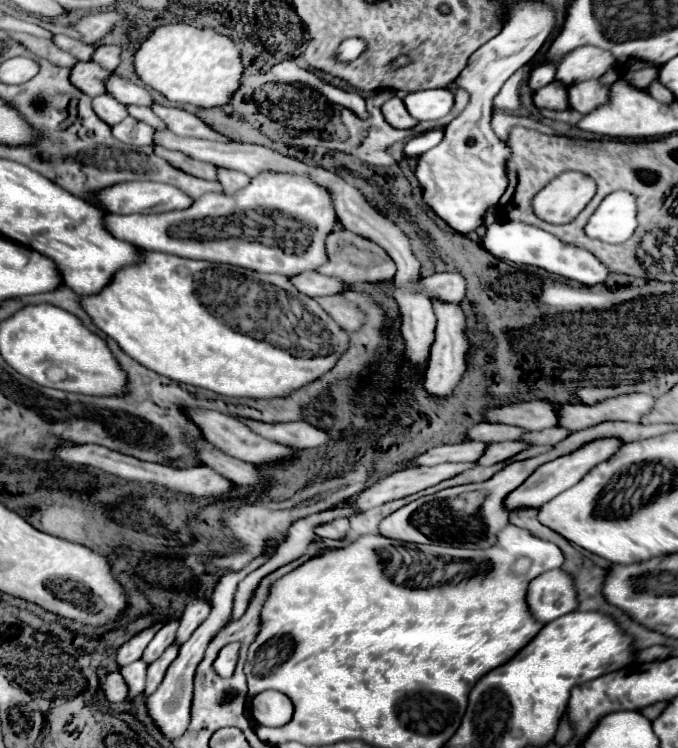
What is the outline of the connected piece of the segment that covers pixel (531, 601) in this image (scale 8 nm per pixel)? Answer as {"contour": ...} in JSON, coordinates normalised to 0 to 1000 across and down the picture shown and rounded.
{"contour":[[[811,762],[796,767],[779,783],[779,810],[791,829],[808,834],[853,813],[850,786],[844,786],[844,770],[832,762]]]}

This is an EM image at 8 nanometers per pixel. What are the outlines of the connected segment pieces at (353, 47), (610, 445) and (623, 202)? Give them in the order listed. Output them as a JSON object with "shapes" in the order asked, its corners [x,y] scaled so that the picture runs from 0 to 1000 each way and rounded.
{"shapes":[[[[510,53],[510,56],[501,59],[501,64],[496,70],[496,78],[504,80],[504,83],[516,83],[522,75],[528,78],[537,70],[537,64],[540,64],[537,53]]],[[[909,586],[879,588],[879,591],[873,591],[873,594],[858,596],[858,599],[850,602],[850,604],[838,607],[838,610],[829,610],[829,612],[820,612],[820,615],[802,620],[802,623],[794,626],[770,650],[764,650],[758,658],[752,658],[752,660],[746,663],[743,676],[749,679],[749,684],[758,684],[761,679],[796,679],[796,674],[805,674],[808,668],[814,668],[817,663],[823,663],[823,660],[832,658],[835,652],[844,652],[844,647],[853,647],[861,634],[867,634],[879,620],[897,615],[914,596],[917,596],[917,591],[909,588]]],[[[909,255],[894,262],[883,277],[861,305],[864,316],[897,326],[923,324],[941,302],[937,263],[922,255]]]]}

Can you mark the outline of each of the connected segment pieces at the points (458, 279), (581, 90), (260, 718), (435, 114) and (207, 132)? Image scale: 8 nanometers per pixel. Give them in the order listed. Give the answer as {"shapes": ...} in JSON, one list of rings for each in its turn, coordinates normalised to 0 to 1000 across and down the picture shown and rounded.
{"shapes":[[[[655,364],[622,372],[622,385],[631,396],[643,396],[658,404],[678,404],[687,396],[687,374],[678,364]]],[[[861,107],[838,115],[838,131],[841,131],[841,144],[867,152],[897,139],[900,115],[885,115],[882,107]]],[[[407,922],[383,925],[372,936],[372,957],[386,971],[416,971],[431,960],[431,939],[422,928]]],[[[622,120],[602,126],[596,139],[614,160],[646,160],[667,150],[670,128],[661,120]]],[[[227,139],[224,142],[224,150],[233,152],[245,168],[263,179],[263,182],[283,182],[283,184],[301,184],[301,187],[316,187],[316,190],[345,190],[339,187],[336,182],[319,176],[316,171],[310,171],[304,163],[298,163],[292,155],[274,150],[274,147],[265,147],[265,144],[248,144],[248,142],[236,142],[236,139]]]]}

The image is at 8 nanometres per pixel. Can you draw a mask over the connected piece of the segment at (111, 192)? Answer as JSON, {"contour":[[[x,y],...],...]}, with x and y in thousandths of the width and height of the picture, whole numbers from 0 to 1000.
{"contour":[[[183,243],[165,251],[153,251],[145,257],[147,273],[153,273],[165,286],[230,286],[230,283],[254,283],[271,281],[283,275],[283,265],[271,259],[265,251],[236,243]]]}

